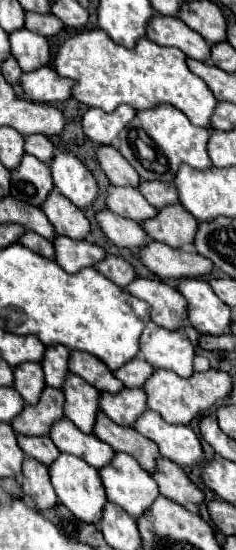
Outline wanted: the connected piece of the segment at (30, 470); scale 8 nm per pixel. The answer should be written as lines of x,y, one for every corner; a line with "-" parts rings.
34,458
24,460
22,488
24,488
24,494
30,496
30,500
36,504
36,508
40,512
52,510
58,506
58,496
54,494
54,486
50,482
48,466
34,460

